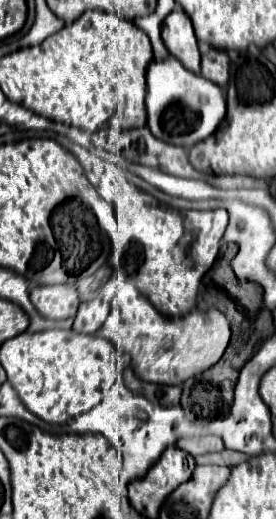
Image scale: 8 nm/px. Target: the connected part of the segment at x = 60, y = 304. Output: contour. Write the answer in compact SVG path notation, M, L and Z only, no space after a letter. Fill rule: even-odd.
M39 285L31 289L31 301L45 319L69 319L77 313L79 295L75 287Z

